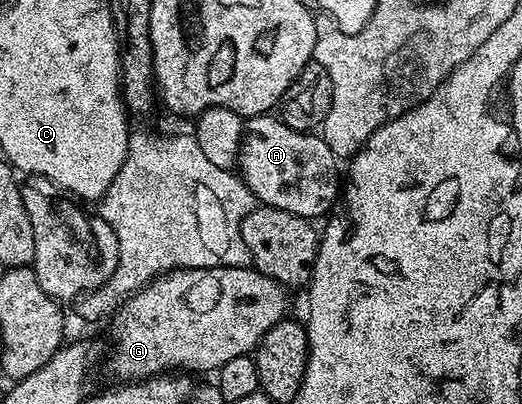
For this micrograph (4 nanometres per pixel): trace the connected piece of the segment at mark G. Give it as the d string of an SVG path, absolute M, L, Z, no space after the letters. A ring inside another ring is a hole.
M220 265L210 269L171 269L160 277L154 277L111 314L113 358L109 365L117 376L114 378L121 383L132 383L170 371L205 373L208 369L221 369L223 363L239 355L252 354L263 335L267 335L275 323L286 320L289 301L285 293L286 286L263 276L252 267Z

